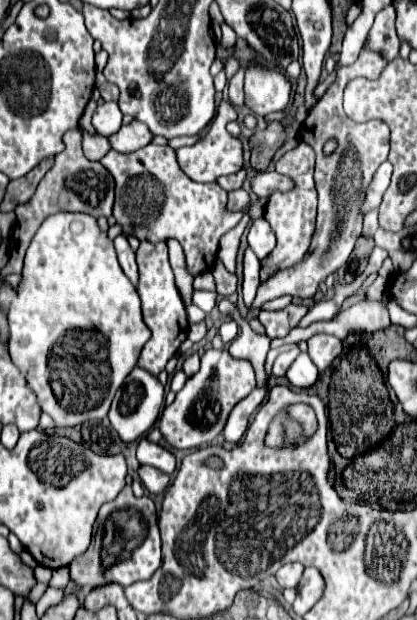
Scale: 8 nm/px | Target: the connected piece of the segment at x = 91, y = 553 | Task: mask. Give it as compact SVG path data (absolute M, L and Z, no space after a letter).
M126 486L112 502L106 502L100 508L98 520L94 524L92 542L84 556L72 560L70 578L78 582L84 590L108 582L130 586L138 580L148 580L160 568L160 562L160 532L154 502L148 494L136 498L132 494L132 488Z

